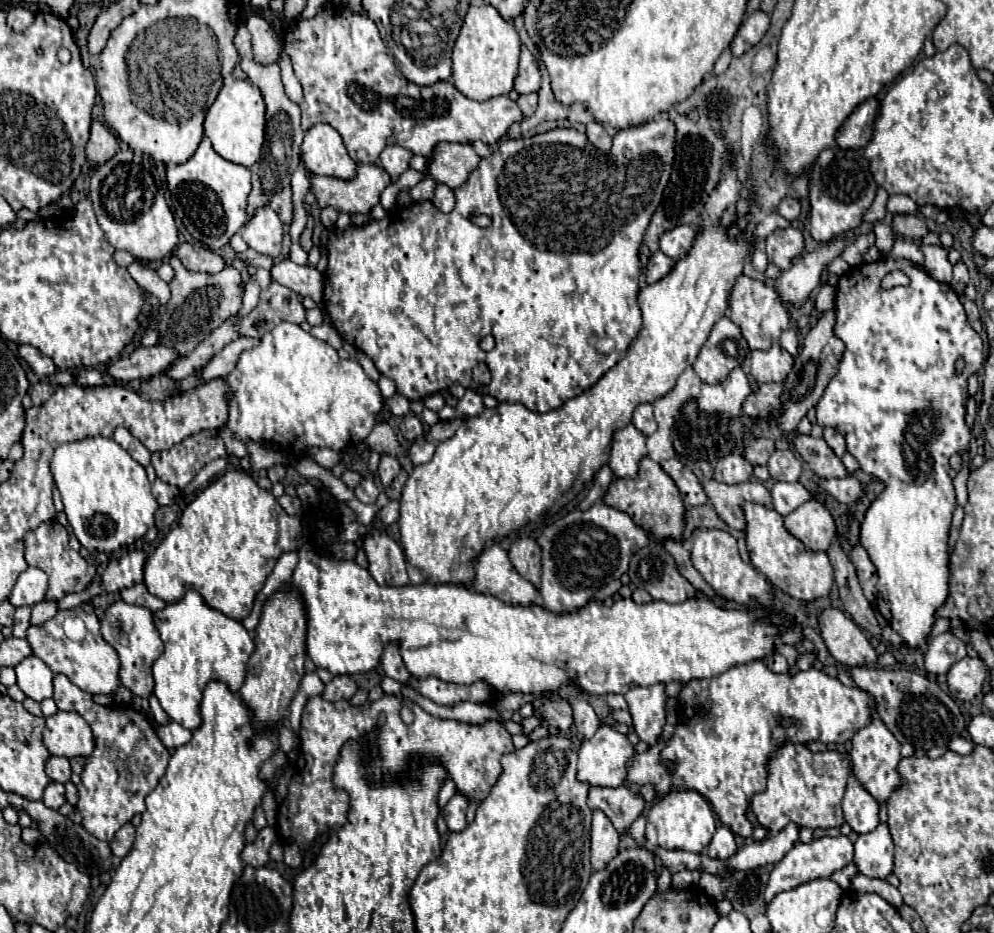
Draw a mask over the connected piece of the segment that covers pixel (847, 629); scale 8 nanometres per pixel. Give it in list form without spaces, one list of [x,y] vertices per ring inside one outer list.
[[[827,608],[819,618],[821,638],[829,652],[843,666],[869,666],[877,662],[877,652],[861,632],[861,628],[849,620],[841,610]]]

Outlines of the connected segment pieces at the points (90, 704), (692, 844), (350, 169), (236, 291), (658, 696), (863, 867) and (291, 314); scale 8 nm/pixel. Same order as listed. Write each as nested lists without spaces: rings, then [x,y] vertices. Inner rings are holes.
[[[57,674],[53,684],[53,700],[57,708],[79,712],[95,734],[97,746],[81,774],[77,810],[83,814],[85,830],[95,838],[109,842],[123,824],[145,810],[145,796],[151,794],[151,790],[155,790],[163,778],[169,762],[169,752],[157,738],[155,728],[145,714],[139,714],[133,708],[113,710],[99,706],[91,700],[91,694],[79,690],[63,674]],[[113,754],[117,754],[117,762],[113,760]]]
[[[671,790],[659,798],[647,816],[647,844],[651,848],[703,852],[715,834],[715,816],[709,802],[695,790]]]
[[[315,124],[305,132],[303,144],[303,162],[311,174],[335,176],[341,180],[355,178],[357,164],[347,154],[339,132],[327,124]]]
[[[173,254],[169,264],[175,270],[173,280],[169,282],[171,300],[165,306],[163,314],[153,312],[149,320],[153,322],[153,330],[159,334],[161,346],[171,346],[179,352],[179,358],[189,356],[199,342],[203,342],[215,328],[219,328],[227,318],[237,314],[243,298],[243,280],[237,268],[225,266],[221,272],[203,274],[187,270],[181,260]]]
[[[633,686],[625,694],[625,700],[633,718],[631,728],[647,744],[657,744],[657,736],[665,724],[665,686]]]
[[[879,822],[873,832],[859,834],[855,842],[855,866],[865,876],[887,878],[893,872],[893,848],[889,826]]]
[[[271,282],[271,286],[261,292],[259,302],[261,304],[257,304],[257,308],[241,320],[241,336],[259,338],[283,320],[293,324],[301,324],[305,320],[305,308],[297,300],[297,294],[277,282]]]

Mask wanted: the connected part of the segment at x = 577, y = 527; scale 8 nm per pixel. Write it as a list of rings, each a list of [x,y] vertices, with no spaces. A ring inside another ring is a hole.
[[[597,502],[583,512],[573,510],[545,526],[537,538],[543,550],[543,574],[539,592],[545,610],[551,610],[553,614],[581,610],[599,588],[627,572],[631,556],[647,546],[649,540],[651,534],[635,524],[627,512],[615,510],[603,502]]]

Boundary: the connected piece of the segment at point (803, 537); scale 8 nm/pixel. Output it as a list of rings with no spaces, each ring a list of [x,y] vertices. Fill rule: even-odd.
[[[809,500],[787,514],[785,528],[815,552],[827,552],[835,536],[835,520],[831,518],[831,512],[817,500]]]

